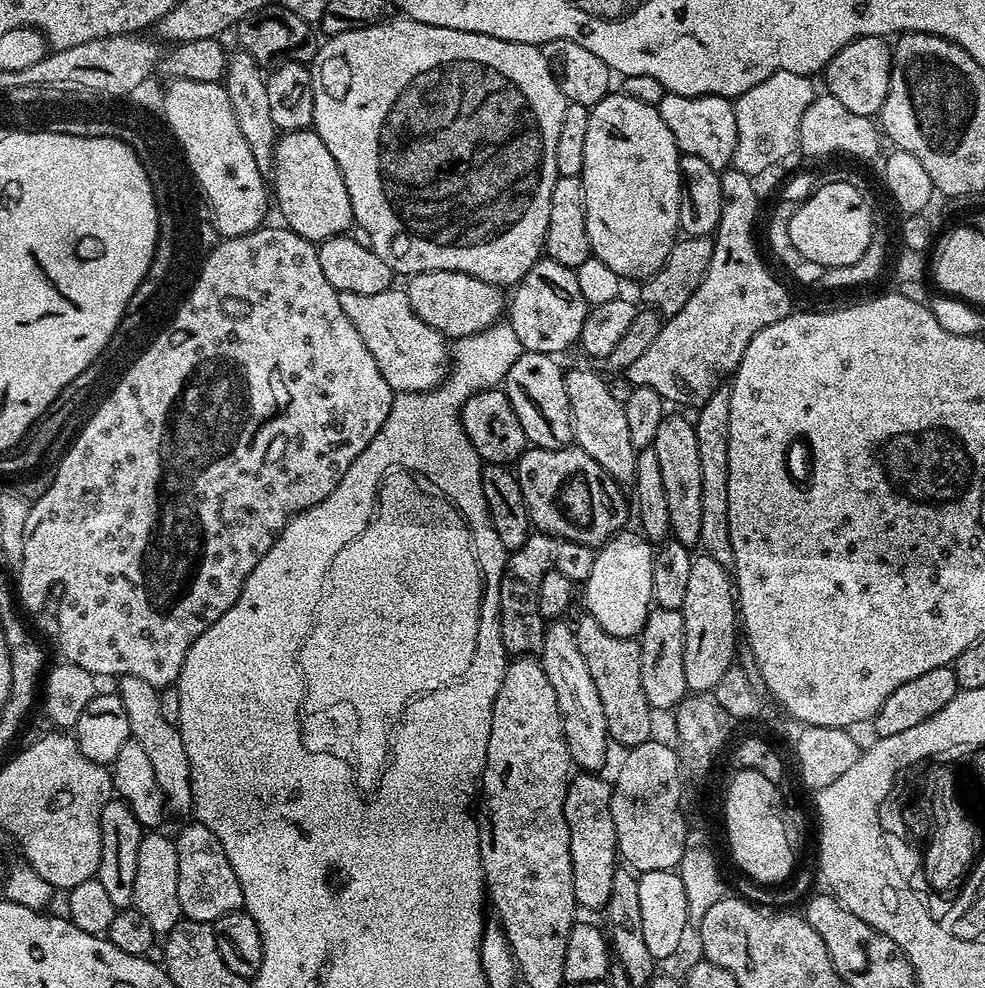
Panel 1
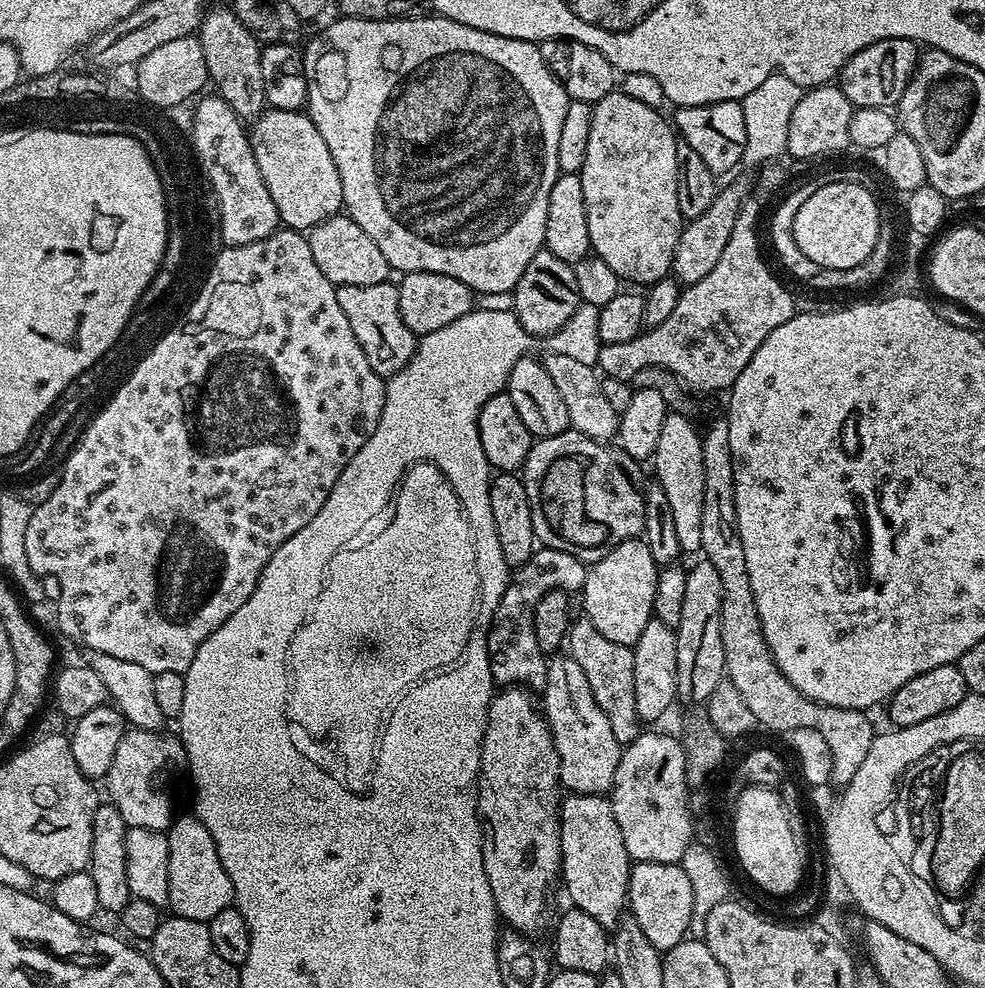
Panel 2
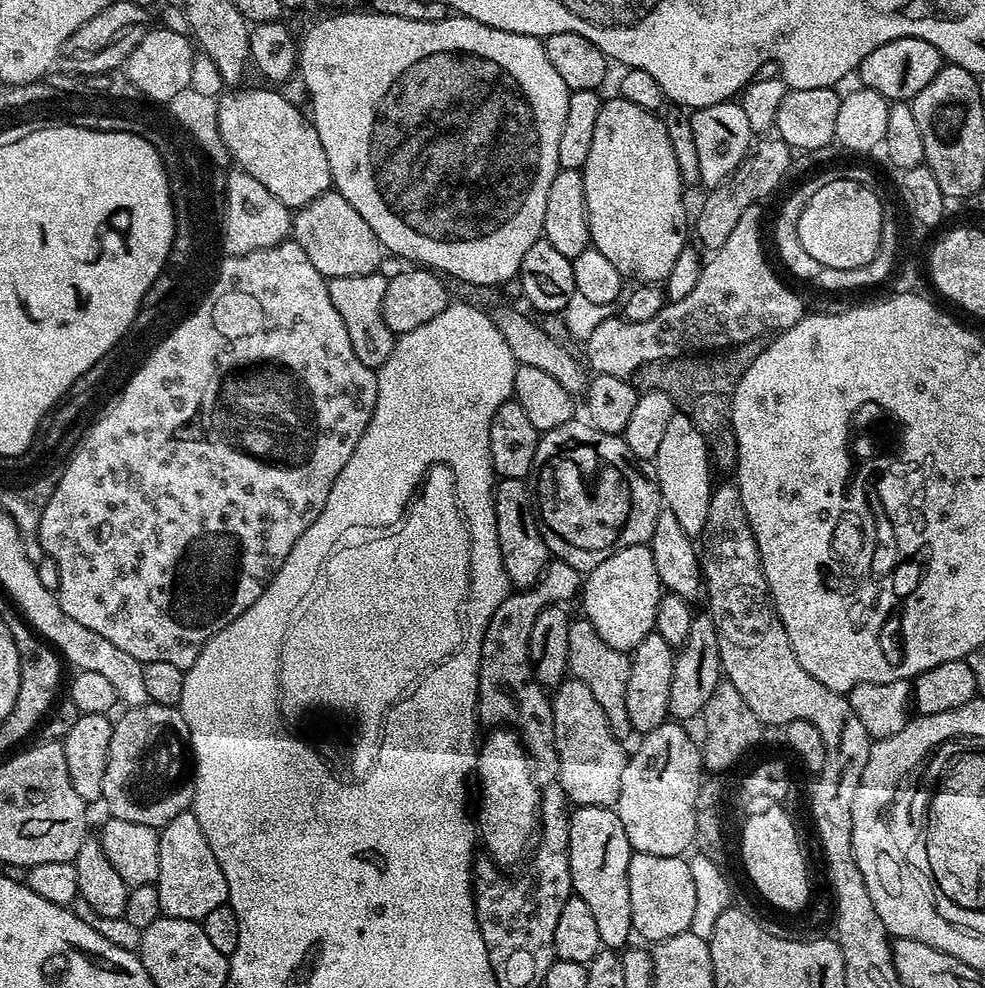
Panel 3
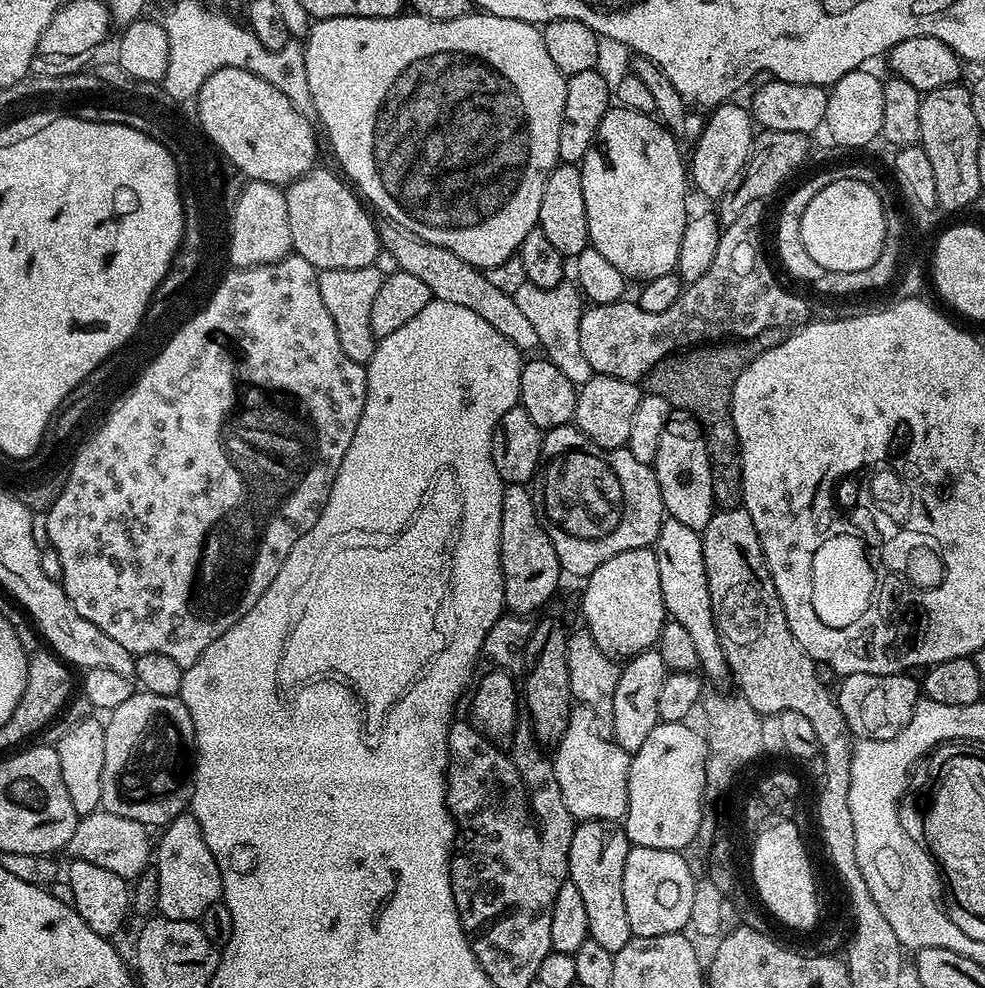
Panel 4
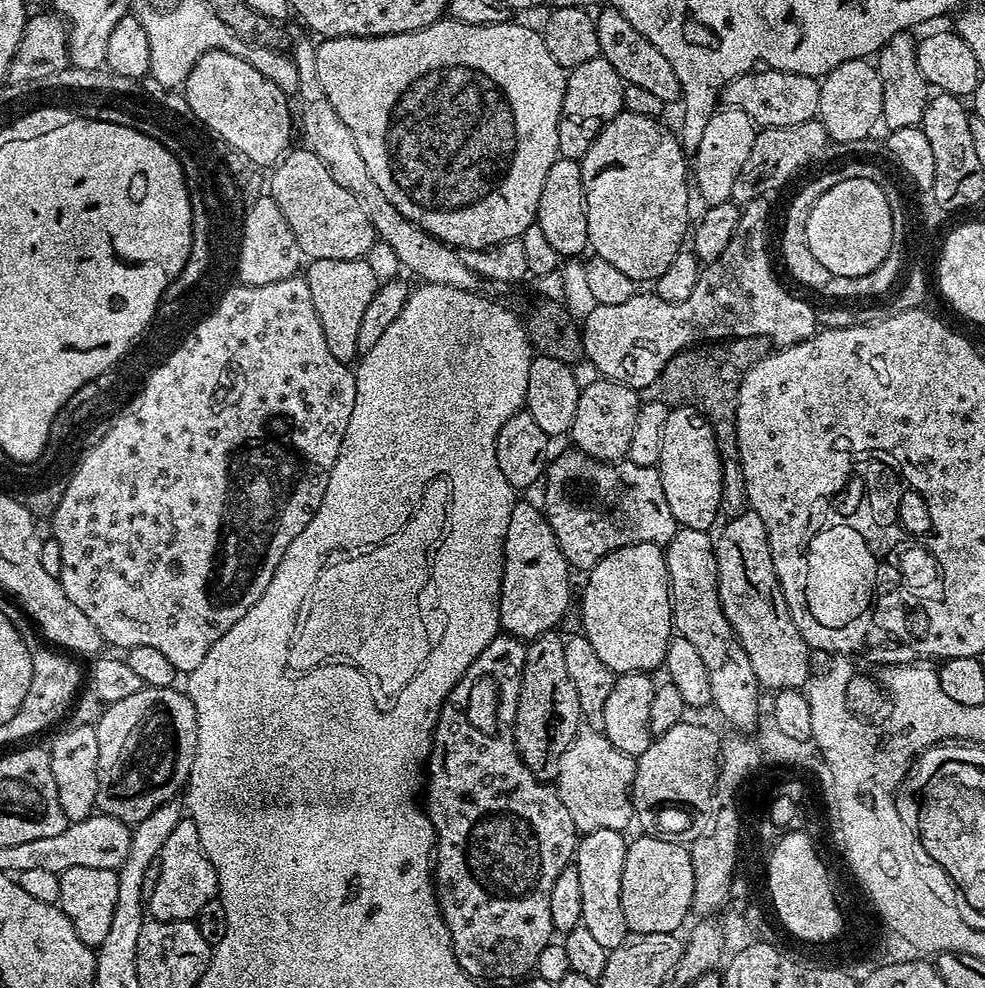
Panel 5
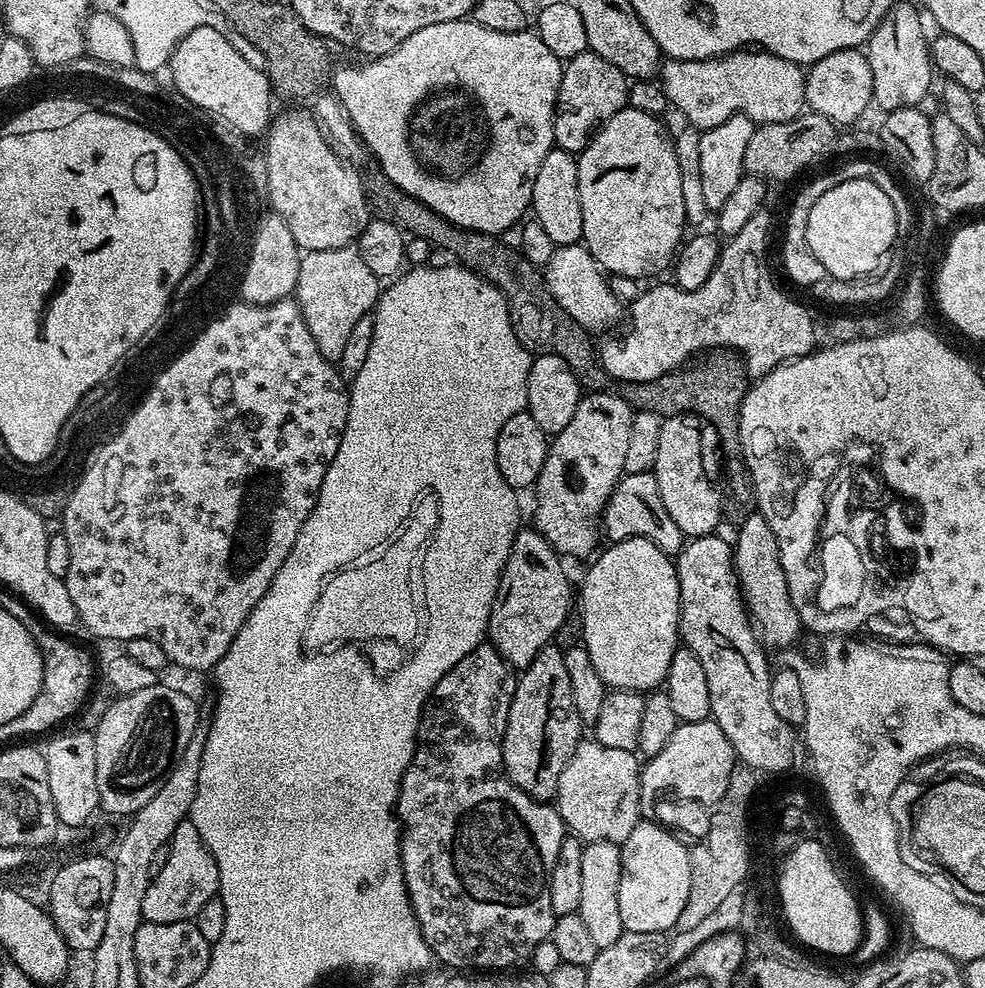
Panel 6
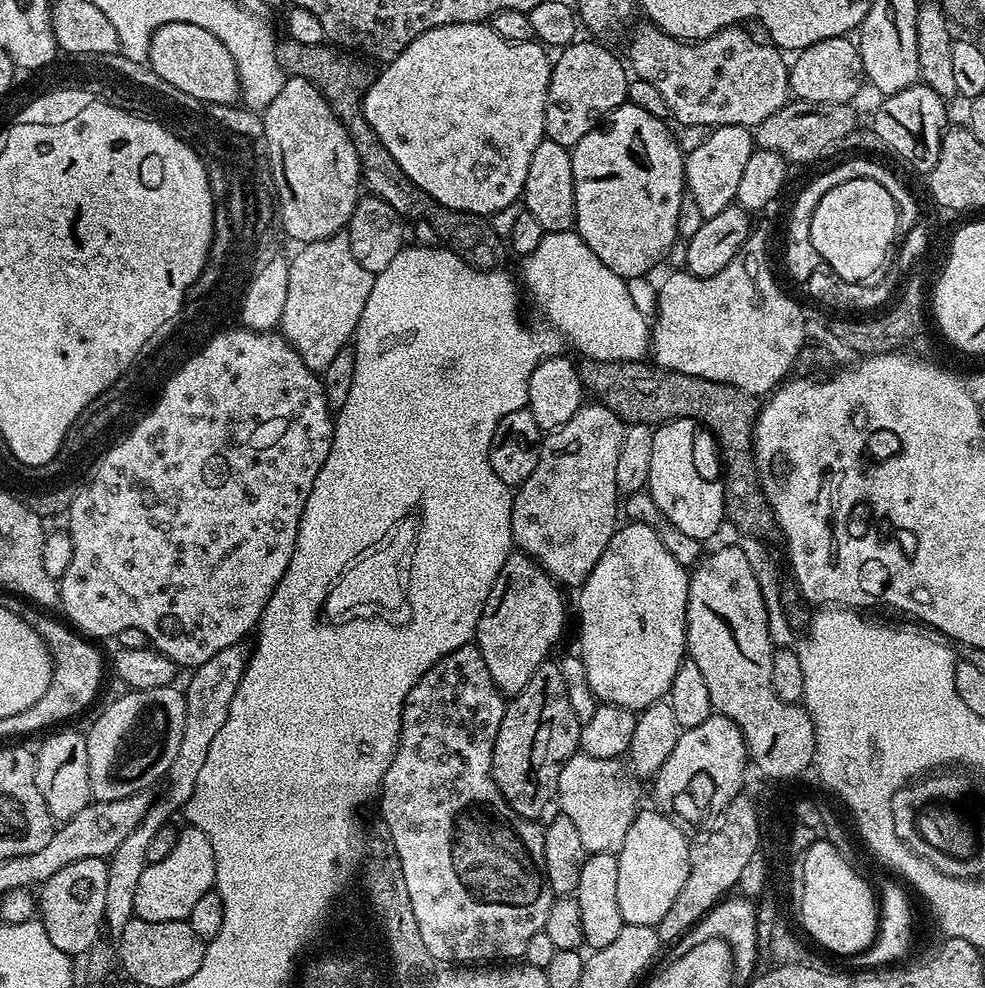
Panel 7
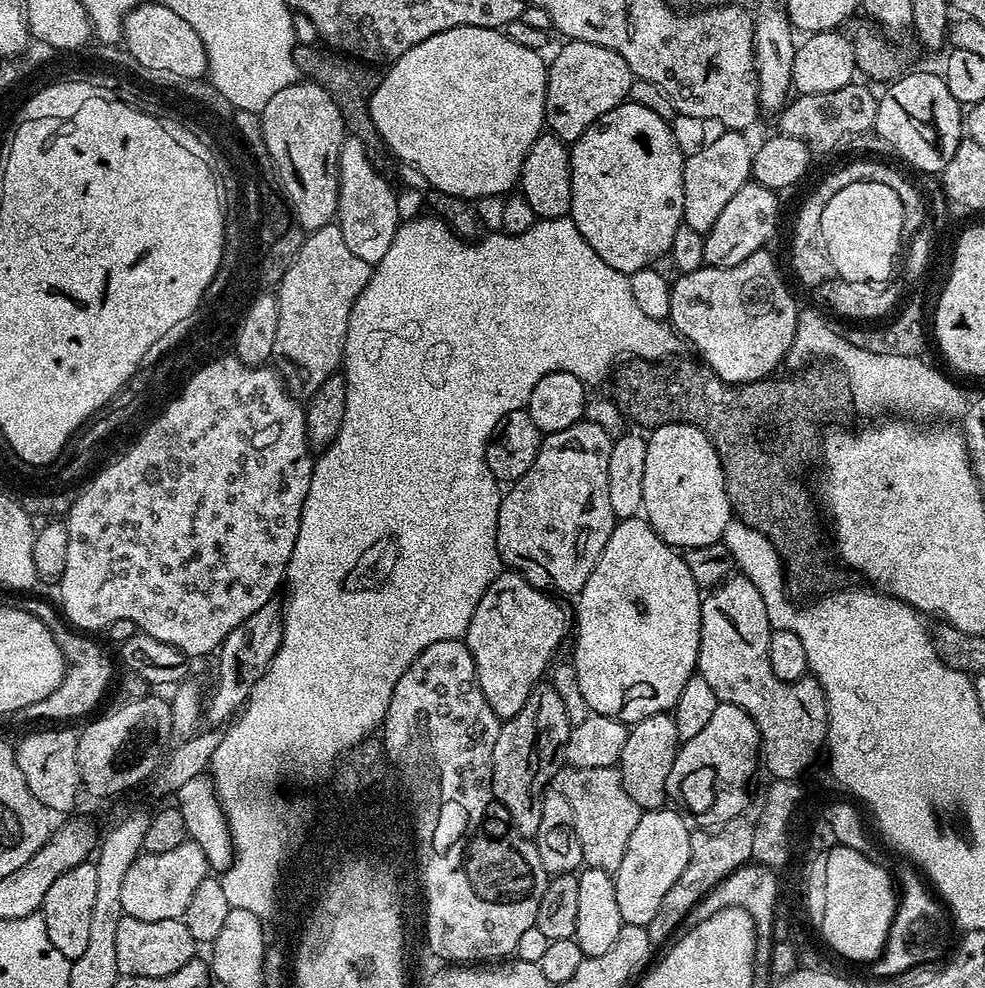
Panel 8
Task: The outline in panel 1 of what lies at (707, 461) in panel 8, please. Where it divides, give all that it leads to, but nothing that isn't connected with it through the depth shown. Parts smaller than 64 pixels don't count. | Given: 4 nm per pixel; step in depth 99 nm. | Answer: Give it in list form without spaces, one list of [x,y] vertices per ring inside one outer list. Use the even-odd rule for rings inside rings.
[[[665,415],[664,421],[658,426],[658,434],[654,434],[652,447],[658,454],[658,466],[662,469],[662,486],[666,486],[666,502],[670,505],[671,539],[686,545],[689,550],[700,544],[702,534],[702,462],[698,462],[698,438],[696,425],[684,416]]]

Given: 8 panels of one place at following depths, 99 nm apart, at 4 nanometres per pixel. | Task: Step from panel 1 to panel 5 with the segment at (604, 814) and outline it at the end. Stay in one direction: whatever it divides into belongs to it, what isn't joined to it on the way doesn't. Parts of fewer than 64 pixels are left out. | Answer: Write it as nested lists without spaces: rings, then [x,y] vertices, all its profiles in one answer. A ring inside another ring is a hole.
[[[594,830],[579,837],[574,857],[578,883],[582,890],[582,918],[580,922],[602,947],[609,950],[622,946],[630,933],[626,914],[622,914],[622,866],[626,866],[629,841],[618,830]]]

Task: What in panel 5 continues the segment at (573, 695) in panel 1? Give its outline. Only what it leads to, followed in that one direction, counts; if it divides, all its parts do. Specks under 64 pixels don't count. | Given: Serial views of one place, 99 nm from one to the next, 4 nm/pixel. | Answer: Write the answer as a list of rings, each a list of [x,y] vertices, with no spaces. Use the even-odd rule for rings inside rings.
[[[581,730],[570,742],[566,754],[562,754],[560,773],[554,784],[558,789],[566,810],[570,810],[570,818],[574,818],[577,833],[593,832],[594,830],[618,830],[624,832],[628,823],[633,823],[634,809],[632,807],[632,783],[636,777],[636,760],[622,754],[608,741],[603,732]]]

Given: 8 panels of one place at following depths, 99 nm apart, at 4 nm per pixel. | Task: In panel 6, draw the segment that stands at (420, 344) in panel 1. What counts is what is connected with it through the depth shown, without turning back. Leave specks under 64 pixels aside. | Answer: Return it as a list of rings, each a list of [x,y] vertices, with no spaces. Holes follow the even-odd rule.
[[[356,246],[339,248],[338,250],[314,250],[301,255],[294,299],[300,305],[300,313],[318,346],[318,350],[328,360],[338,362],[342,358],[342,349],[345,348],[350,333],[358,323],[358,318],[369,315],[375,309],[381,291],[382,280],[366,266],[362,260],[362,254],[359,253]]]

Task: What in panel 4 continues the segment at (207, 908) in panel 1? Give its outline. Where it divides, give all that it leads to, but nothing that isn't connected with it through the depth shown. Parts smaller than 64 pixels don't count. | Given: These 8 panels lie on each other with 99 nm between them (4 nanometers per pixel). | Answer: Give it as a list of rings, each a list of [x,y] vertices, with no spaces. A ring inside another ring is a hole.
[[[185,810],[174,817],[163,829],[164,832],[154,844],[154,867],[158,874],[159,915],[175,920],[199,921],[209,906],[221,903],[224,887],[218,862],[202,838],[202,826],[198,826],[191,811]]]

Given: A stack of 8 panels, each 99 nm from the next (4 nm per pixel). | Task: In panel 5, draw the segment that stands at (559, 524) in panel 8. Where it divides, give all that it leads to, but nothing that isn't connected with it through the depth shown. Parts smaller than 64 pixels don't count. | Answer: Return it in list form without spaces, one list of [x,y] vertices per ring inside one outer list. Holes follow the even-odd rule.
[[[599,378],[596,382],[580,389],[578,410],[574,410],[574,422],[570,439],[575,447],[595,460],[616,462],[627,457],[630,450],[630,437],[634,431],[634,418],[642,403],[639,391],[616,380]]]

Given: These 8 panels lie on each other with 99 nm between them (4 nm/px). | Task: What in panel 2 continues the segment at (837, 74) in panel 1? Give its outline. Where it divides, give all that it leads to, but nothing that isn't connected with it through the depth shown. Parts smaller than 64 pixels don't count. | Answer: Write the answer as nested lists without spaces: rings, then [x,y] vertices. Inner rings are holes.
[[[886,38],[882,42],[874,42],[866,46],[866,50],[858,50],[858,54],[844,63],[838,77],[838,86],[852,103],[853,109],[895,109],[910,82],[913,70],[916,69],[917,59],[918,45],[915,40]]]

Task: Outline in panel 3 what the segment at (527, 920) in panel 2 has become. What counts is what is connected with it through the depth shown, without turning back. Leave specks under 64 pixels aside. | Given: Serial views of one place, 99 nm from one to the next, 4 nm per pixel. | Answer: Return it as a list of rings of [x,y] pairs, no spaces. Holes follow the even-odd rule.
[[[496,726],[485,738],[484,744],[479,745],[476,758],[475,775],[480,775],[480,816],[478,812],[478,836],[488,847],[487,855],[497,865],[516,864],[520,859],[523,861],[529,855],[534,841],[538,836],[540,826],[540,785],[536,783],[532,762],[528,753],[524,751],[524,745],[515,731],[504,726]]]

